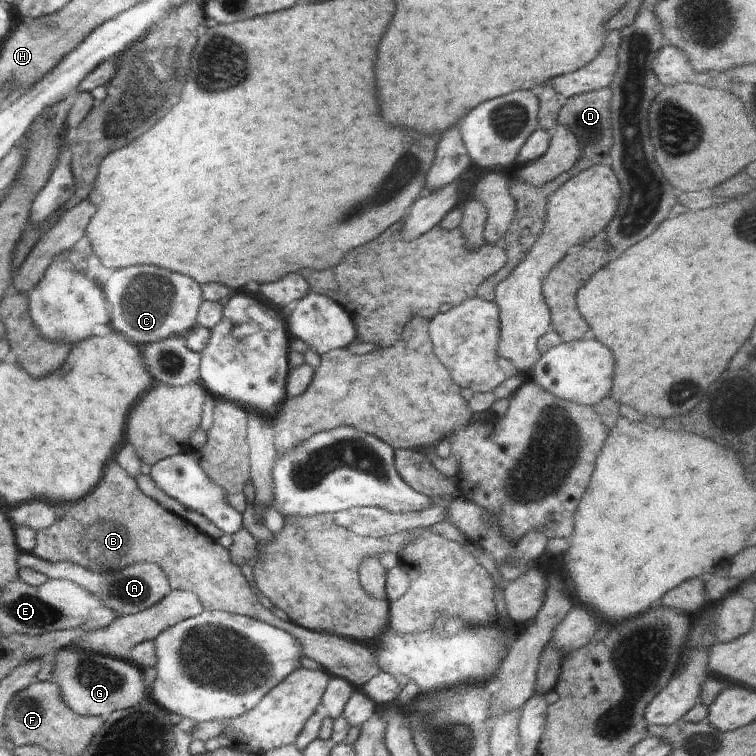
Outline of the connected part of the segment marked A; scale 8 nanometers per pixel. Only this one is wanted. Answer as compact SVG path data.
M22 550L18 553L17 561L20 567L32 568L42 574L45 574L48 579L58 579L70 581L77 586L85 588L91 592L100 603L111 608L114 613L120 617L122 615L133 615L138 611L146 610L157 602L160 602L170 591L169 580L167 574L157 564L136 561L130 563L124 568L117 571L93 571L92 569L76 566L72 562L55 562L39 559L33 553L24 553Z

